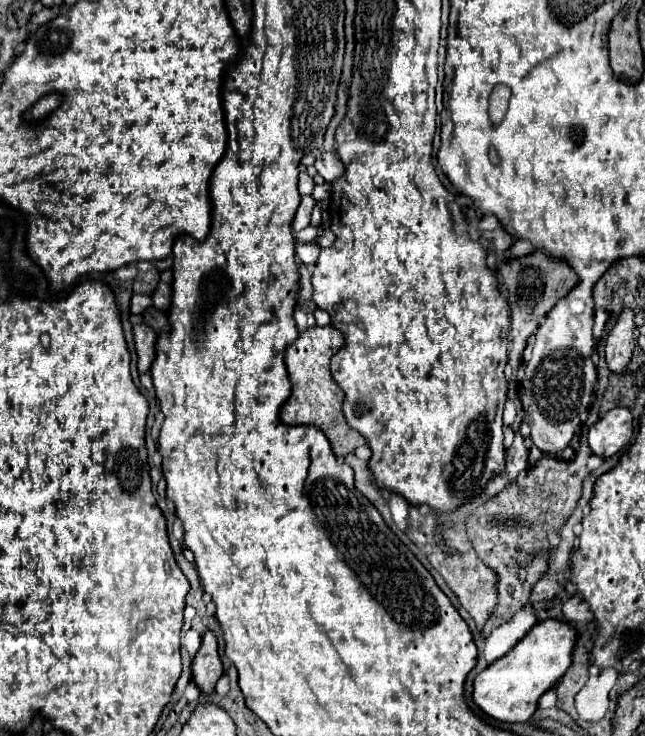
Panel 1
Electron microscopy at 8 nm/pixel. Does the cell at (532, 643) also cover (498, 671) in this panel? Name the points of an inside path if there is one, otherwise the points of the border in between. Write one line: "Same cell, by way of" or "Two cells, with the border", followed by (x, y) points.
Same cell, by way of (516, 665)

